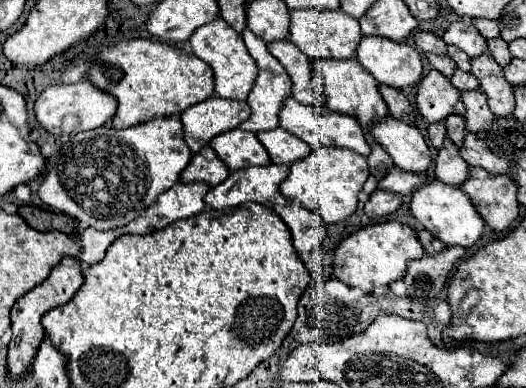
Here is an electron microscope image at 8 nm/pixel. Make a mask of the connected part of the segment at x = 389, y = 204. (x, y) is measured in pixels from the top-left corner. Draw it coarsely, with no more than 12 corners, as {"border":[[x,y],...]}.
{"border":[[377,189],[365,203],[373,221],[401,207],[401,195]]}

